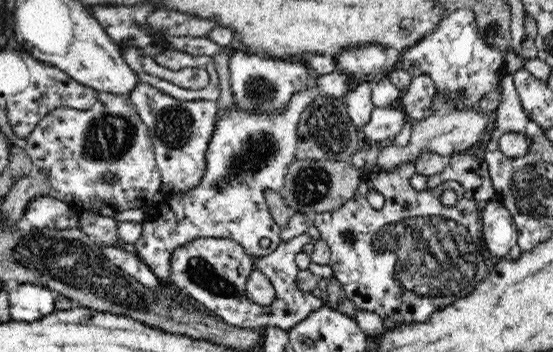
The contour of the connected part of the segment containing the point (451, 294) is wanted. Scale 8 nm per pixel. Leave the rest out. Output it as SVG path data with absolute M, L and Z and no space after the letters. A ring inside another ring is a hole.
M415 161L400 164L398 167L388 171L381 170L379 172L369 172L361 178L356 193L346 201L346 203L343 203L335 210L315 213L314 216L312 216L314 227L320 232L321 239L330 246L331 258L329 265L332 268L332 279L338 281L338 284L342 286L346 296L352 301L352 304L357 310L376 313L389 325L423 323L437 310L442 310L444 307L450 305L450 303L454 303L454 301L466 297L468 293L471 294L472 289L475 289L476 285L479 285L481 281L489 275L489 271L486 268L486 261L484 261L483 257L484 249L486 249L483 241L483 225L480 223L480 213L478 213L481 204L470 197L467 191L458 182L444 182L434 189L428 188L422 191L414 189L412 184L410 184L410 179L412 179L412 175L415 174L414 169L416 169ZM372 188L381 190L385 199L383 207L379 210L372 208L368 200L366 200L366 193ZM446 189L452 189L457 195L456 203L449 208L446 208L446 206L440 202L440 195L442 195L442 192L446 191Z

